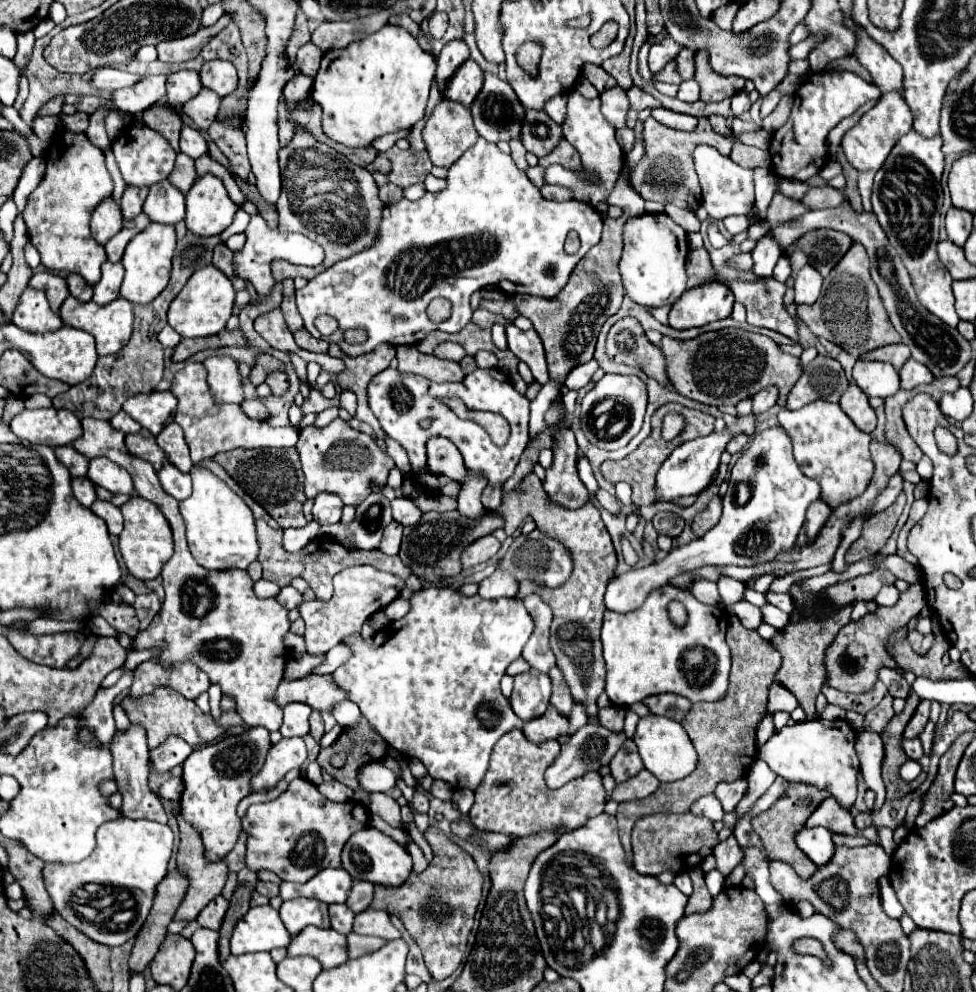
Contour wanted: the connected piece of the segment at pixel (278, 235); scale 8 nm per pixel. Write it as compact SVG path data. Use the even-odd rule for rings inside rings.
M259 214L251 216L249 226L245 230L245 236L247 236L247 242L245 242L243 250L237 252L235 258L233 258L235 260L235 272L243 280L249 280L259 294L267 294L269 288L273 288L273 284L275 284L275 280L271 276L271 270L269 270L271 260L275 260L275 258L291 258L291 260L299 260L299 264L305 264L305 266L319 266L323 262L323 248L319 244L315 244L313 240L309 240L303 234L271 230Z

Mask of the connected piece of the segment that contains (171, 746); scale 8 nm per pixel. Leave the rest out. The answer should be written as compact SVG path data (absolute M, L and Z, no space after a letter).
M169 736L159 748L151 750L151 762L159 772L169 772L173 766L183 764L193 750L181 736Z

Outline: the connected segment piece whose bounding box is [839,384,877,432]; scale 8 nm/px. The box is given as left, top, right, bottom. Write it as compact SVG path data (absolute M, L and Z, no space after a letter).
M849 384L849 388L845 390L845 394L839 400L841 410L853 420L853 424L863 430L863 432L871 432L877 424L877 416L873 412L873 408L867 402L867 396L855 386Z

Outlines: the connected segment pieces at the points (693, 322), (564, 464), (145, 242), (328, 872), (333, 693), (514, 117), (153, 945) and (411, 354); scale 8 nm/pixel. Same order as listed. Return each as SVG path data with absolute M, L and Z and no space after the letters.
M703 284L703 288L691 288L687 290L671 308L669 312L669 326L677 328L677 330L685 330L685 328L693 328L693 326L705 326L713 320L721 320L731 316L731 308L733 308L733 296L731 290L725 284Z
M557 400L559 420L551 426L553 436L553 466L547 470L545 490L552 502L575 509L589 501L589 492L579 480L575 462L577 462L577 442L571 428L563 428L567 410L563 400Z
M149 224L139 232L125 248L121 264L125 266L125 278L121 284L121 296L131 304L149 304L169 282L171 258L175 252L175 228L167 224Z
M325 868L319 874L315 874L311 880L305 884L295 884L295 882L281 882L279 886L279 896L283 900L293 900L299 896L305 898L315 898L327 904L333 902L345 902L349 888L351 888L351 876L343 868Z
M307 676L295 682L281 682L275 694L275 700L279 706L285 706L289 702L305 702L309 704L313 710L319 712L333 712L333 706L349 700L347 692L343 692L343 688L339 688L333 682L333 676Z
M485 72L485 80L483 80L483 88L477 94L475 102L471 104L471 114L475 120L475 128L479 132L481 138L489 140L489 142L511 142L511 140L519 140L519 130L523 128L523 116L525 116L525 108L523 104L519 104L519 98L515 96L511 84L507 84L505 80L501 80L499 76Z
M177 870L169 872L161 880L161 884L155 892L151 912L149 912L143 928L137 934L135 946L129 956L131 974L141 974L149 966L153 956L157 954L159 944L163 942L163 938L167 934L167 924L171 922L179 902L183 900L185 890L187 890L187 880Z
M399 346L397 360L399 372L421 374L431 382L459 382L465 376L457 362L441 360L433 354L423 354L415 346Z

